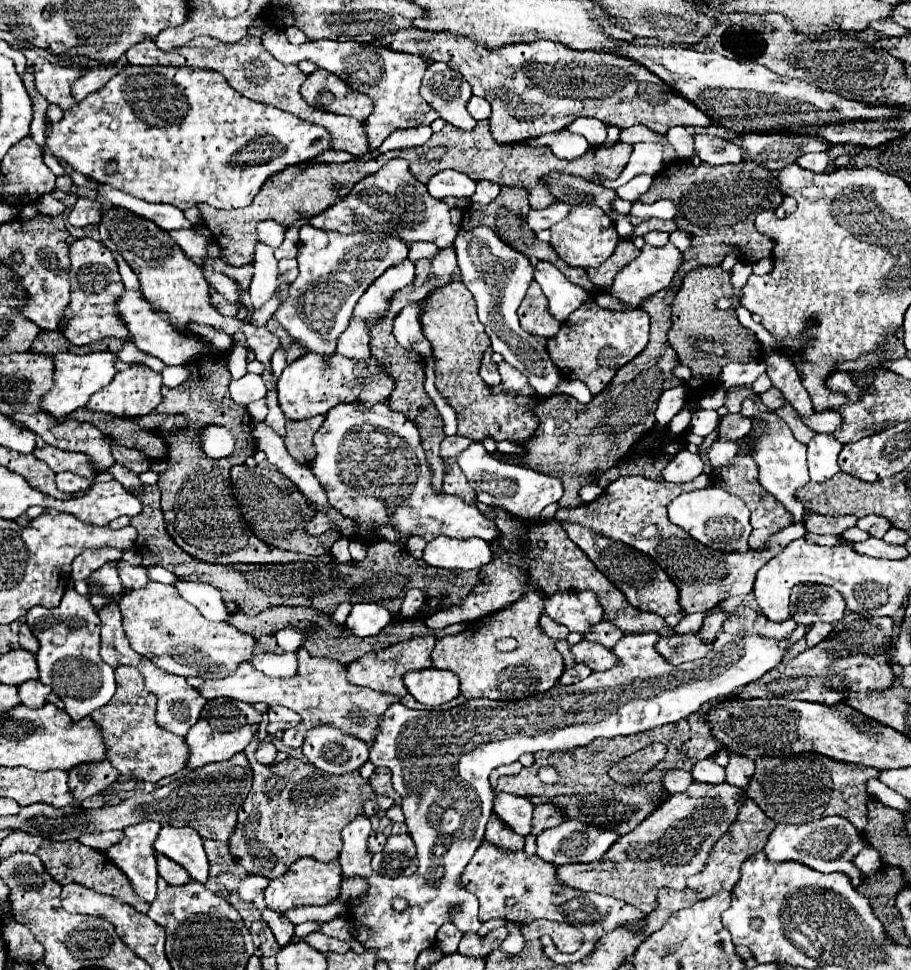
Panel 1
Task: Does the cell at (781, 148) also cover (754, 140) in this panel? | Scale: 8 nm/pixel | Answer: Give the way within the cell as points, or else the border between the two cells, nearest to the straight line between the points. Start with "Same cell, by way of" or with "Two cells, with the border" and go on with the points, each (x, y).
Same cell, by way of (768, 142)

